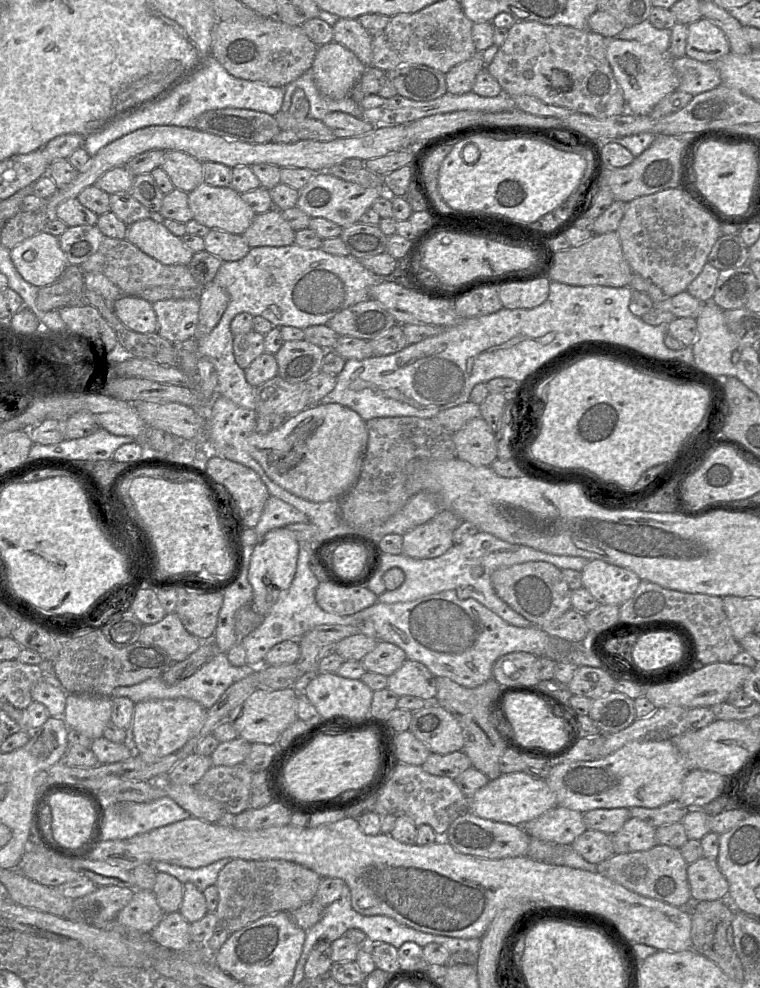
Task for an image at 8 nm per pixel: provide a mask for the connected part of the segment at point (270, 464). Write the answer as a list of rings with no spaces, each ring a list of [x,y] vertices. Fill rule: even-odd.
[[[337,403],[313,404],[290,416],[274,431],[250,435],[250,455],[276,484],[294,495],[312,502],[338,500],[357,482],[368,442],[366,421],[348,407]]]

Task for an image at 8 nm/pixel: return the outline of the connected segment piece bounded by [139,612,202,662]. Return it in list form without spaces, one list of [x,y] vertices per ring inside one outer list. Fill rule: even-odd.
[[[167,613],[159,622],[144,625],[139,641],[164,649],[174,662],[186,659],[196,651],[202,641],[189,633],[177,613]]]

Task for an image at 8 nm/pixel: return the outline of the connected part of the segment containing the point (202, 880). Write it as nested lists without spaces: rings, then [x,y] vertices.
[[[223,858],[199,868],[180,867],[166,862],[155,862],[152,863],[152,866],[157,872],[164,872],[174,876],[182,884],[190,882],[200,891],[203,891],[208,886],[215,885],[219,871],[229,861],[230,859]]]

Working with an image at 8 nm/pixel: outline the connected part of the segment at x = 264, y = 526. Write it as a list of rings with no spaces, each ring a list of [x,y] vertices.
[[[270,496],[254,530],[259,542],[272,529],[286,527],[288,524],[307,522],[308,517],[303,512],[279,498]]]

